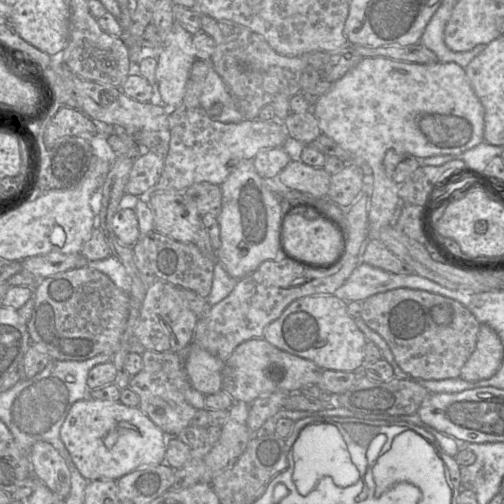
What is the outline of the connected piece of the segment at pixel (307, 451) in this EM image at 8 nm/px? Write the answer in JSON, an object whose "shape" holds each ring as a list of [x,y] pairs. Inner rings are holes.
{"shape":[[[329,423],[306,426],[293,445],[294,471],[292,480],[302,496],[307,496],[323,477],[331,477],[338,487],[347,487],[361,479],[353,464],[340,430]]]}

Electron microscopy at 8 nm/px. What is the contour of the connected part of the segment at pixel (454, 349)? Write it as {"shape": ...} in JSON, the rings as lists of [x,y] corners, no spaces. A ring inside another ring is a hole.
{"shape":[[[397,288],[362,301],[365,324],[388,344],[403,372],[421,380],[457,378],[476,347],[480,323],[460,302],[432,292]]]}

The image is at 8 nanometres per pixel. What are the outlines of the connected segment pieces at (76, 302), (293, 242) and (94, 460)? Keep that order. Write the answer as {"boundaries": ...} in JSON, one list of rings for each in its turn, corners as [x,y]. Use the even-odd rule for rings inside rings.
{"boundaries":[[[[85,266],[40,279],[30,288],[34,296],[33,313],[27,322],[31,344],[45,348],[51,359],[84,361],[100,354],[113,356],[118,351],[130,297],[107,275]]],[[[300,215],[282,220],[281,236],[285,250],[308,262],[330,262],[339,250],[339,234],[329,223]]],[[[90,397],[72,405],[60,430],[73,463],[88,481],[117,481],[140,467],[165,462],[167,437],[139,407]]]]}

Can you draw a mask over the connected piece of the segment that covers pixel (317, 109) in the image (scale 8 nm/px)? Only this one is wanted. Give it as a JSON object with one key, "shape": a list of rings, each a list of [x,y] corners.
{"shape":[[[386,57],[363,58],[342,78],[338,79],[332,84],[330,90],[323,94],[315,103],[315,105],[312,106],[311,111],[318,120],[321,133],[329,136],[342,148],[350,152],[356,160],[355,163],[363,165],[367,169],[367,172],[371,173],[373,177],[373,192],[369,204],[368,215],[368,221],[370,224],[370,238],[371,230],[378,231],[379,229],[390,224],[396,226],[396,219],[400,215],[399,186],[401,184],[395,183],[386,174],[383,165],[383,159],[387,151],[394,150],[395,152],[405,152],[415,156],[417,159],[423,159],[436,155],[460,154],[477,146],[484,141],[484,108],[470,85],[465,69],[463,69],[460,65],[454,62],[418,64],[406,61],[393,60]]]}

